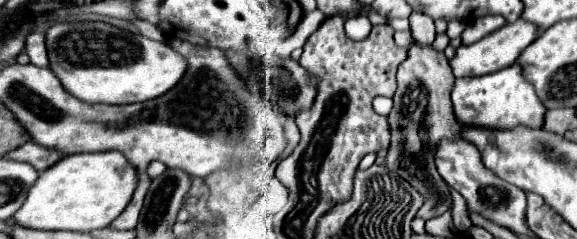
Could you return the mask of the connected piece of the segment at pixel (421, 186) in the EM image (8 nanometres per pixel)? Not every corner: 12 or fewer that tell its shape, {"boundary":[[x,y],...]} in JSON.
{"boundary":[[412,40],[400,64],[384,164],[442,216],[450,188],[434,164],[460,138],[444,52]]}

